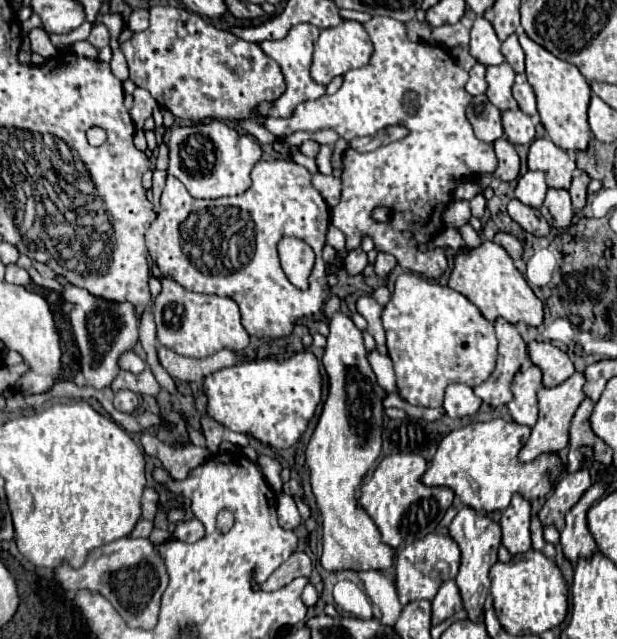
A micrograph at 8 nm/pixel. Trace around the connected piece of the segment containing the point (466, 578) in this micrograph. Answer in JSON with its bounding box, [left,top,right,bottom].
[449,507,501,623]

